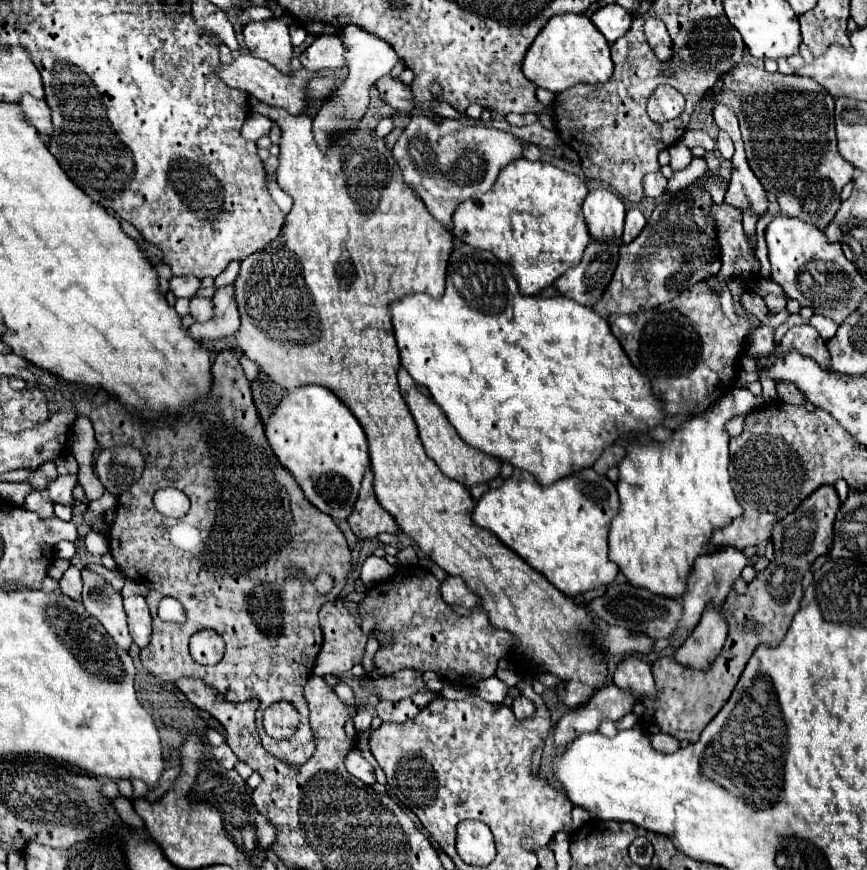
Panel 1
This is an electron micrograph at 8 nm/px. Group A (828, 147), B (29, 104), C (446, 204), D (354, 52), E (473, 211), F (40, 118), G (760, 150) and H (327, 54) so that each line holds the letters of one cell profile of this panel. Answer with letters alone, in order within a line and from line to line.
A G
B F
C
D
E
H

